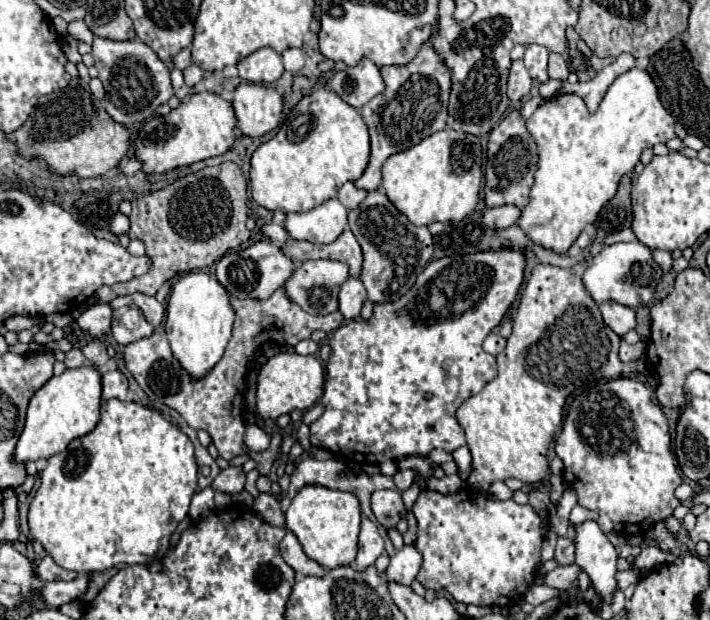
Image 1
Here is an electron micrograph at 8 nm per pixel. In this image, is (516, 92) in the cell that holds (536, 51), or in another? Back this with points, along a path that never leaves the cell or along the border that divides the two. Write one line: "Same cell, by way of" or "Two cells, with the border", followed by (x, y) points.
Two cells, with the border (522, 60), (525, 64), (525, 67), (527, 68), (527, 71), (529, 71), (529, 73), (531, 74), (532, 82), (534, 84)

